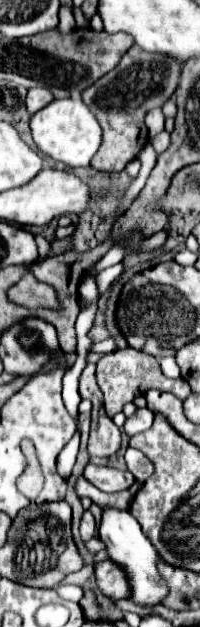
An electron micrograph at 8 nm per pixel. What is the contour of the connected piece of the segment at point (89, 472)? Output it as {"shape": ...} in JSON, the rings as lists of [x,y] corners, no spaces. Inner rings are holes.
{"shape":[[[86,464],[84,478],[104,492],[120,492],[134,484],[134,476],[128,470],[122,472],[122,470],[116,470],[110,466],[98,466],[98,464]]]}

